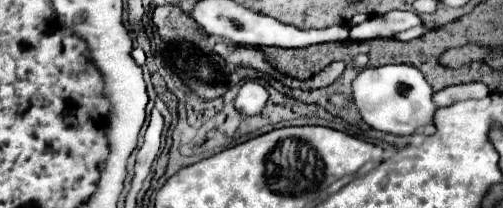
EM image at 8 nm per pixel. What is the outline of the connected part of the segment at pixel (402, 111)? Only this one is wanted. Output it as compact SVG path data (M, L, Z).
M412 65L366 67L352 81L352 101L362 119L378 131L392 135L412 135L418 127L432 123L436 105L432 103L432 87L424 75Z

